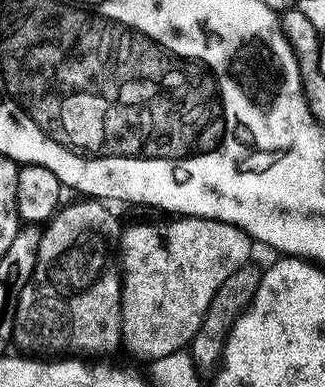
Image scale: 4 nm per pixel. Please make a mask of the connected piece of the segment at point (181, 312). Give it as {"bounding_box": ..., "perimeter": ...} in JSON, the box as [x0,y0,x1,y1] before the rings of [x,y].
{"bounding_box":[116,216,251,362],"perimeter":[[[183,216],[166,220],[168,221],[164,224],[134,224],[131,228],[123,227],[120,232],[120,239],[116,244],[117,251],[120,253],[120,277],[122,280],[121,347],[127,348],[136,359],[147,360],[147,362],[153,362],[165,355],[185,349],[189,345],[190,339],[196,334],[196,330],[200,330],[200,326],[204,322],[204,314],[208,310],[208,302],[212,302],[212,294],[216,294],[220,282],[224,282],[224,278],[228,278],[228,274],[240,270],[240,266],[244,266],[251,259],[251,237],[247,236],[245,230],[238,227],[237,224],[229,224],[223,220],[206,220],[203,216]]]}

